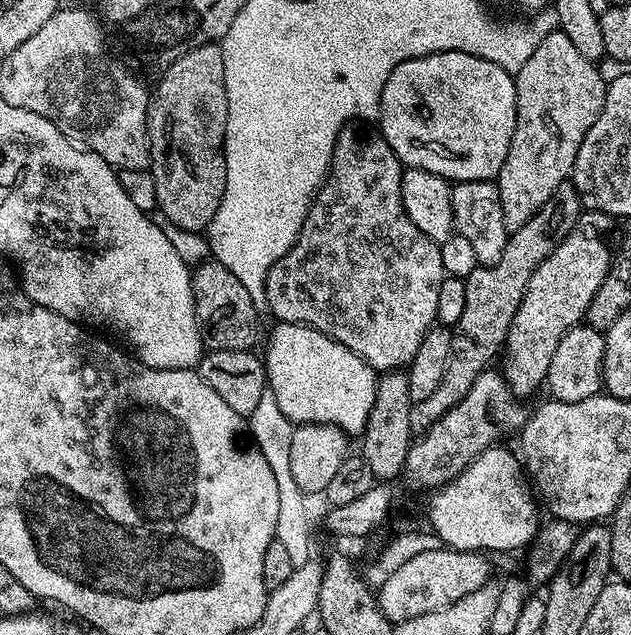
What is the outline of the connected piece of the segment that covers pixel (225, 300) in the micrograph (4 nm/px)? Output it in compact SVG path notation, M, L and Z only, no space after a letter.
M208 258L205 264L200 264L197 268L191 269L192 274L192 293L196 303L196 321L200 324L200 330L204 338L205 345L209 349L221 348L222 350L242 350L249 351L253 347L252 343L256 340L256 316L258 309L250 298L246 286L226 270L215 258Z

